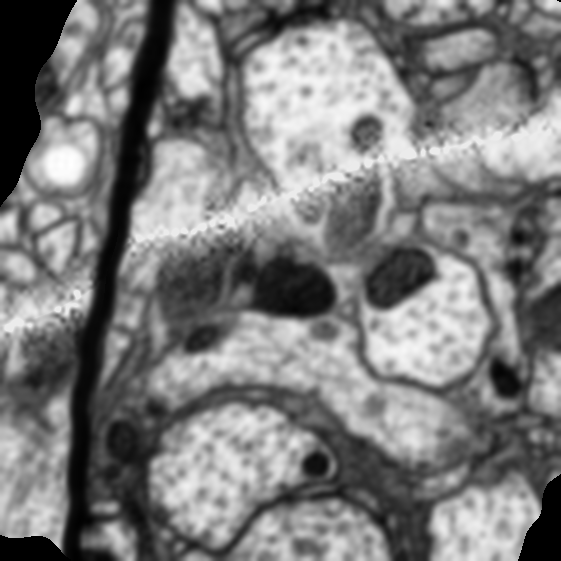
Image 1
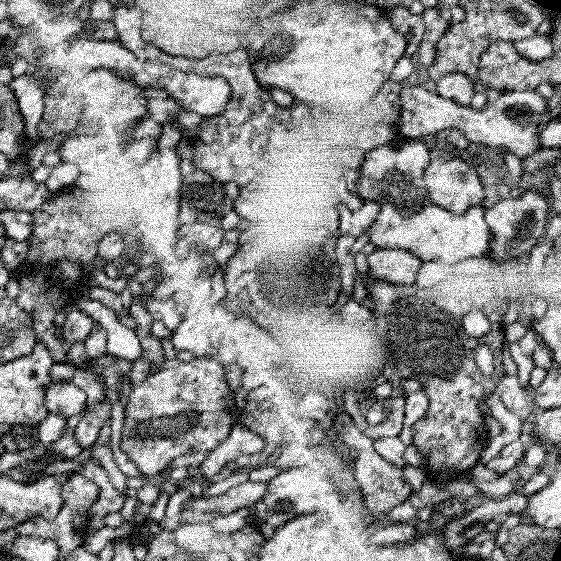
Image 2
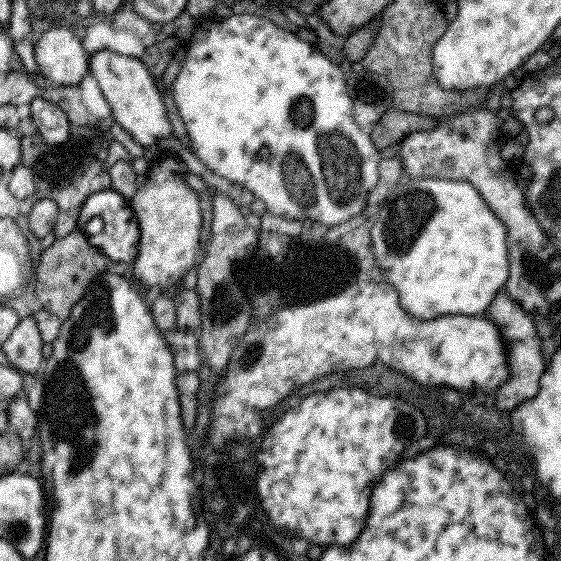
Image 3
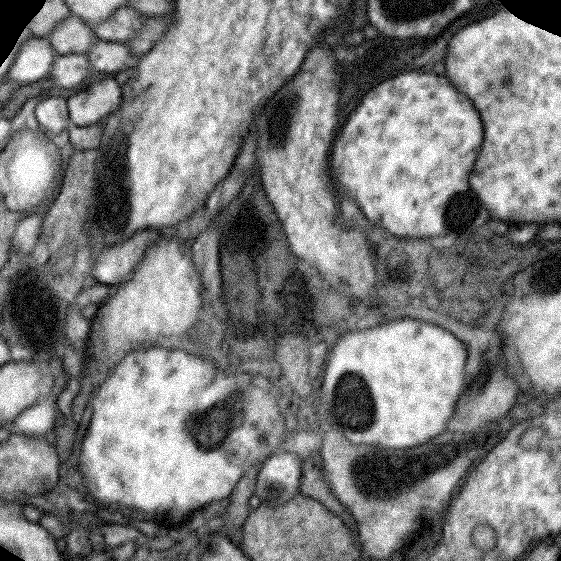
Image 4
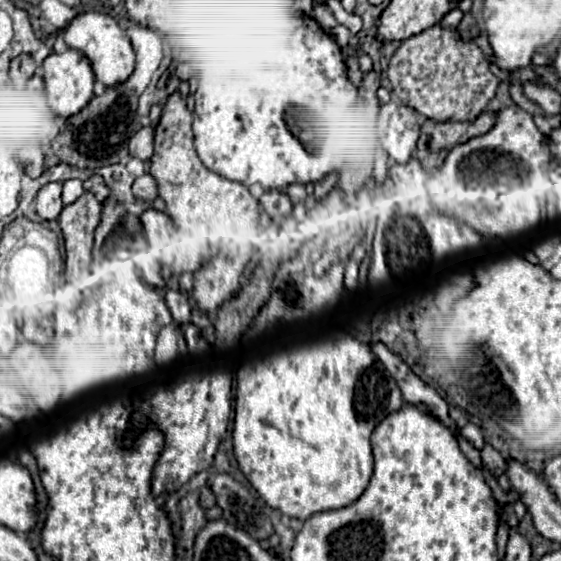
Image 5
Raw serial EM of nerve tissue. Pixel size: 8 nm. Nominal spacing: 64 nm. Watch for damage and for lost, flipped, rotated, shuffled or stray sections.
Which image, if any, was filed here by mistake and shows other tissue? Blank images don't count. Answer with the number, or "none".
2

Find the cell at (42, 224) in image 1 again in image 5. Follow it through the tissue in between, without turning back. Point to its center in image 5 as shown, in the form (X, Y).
(0, 331)

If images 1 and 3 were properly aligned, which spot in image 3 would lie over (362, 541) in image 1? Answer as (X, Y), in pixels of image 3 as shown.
(474, 480)

